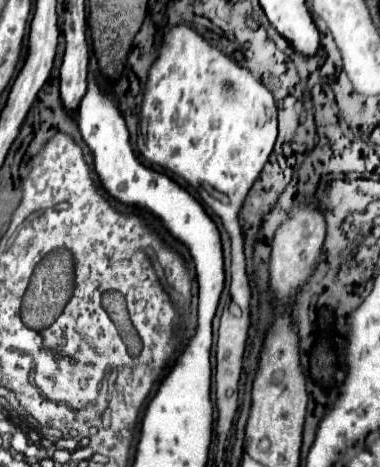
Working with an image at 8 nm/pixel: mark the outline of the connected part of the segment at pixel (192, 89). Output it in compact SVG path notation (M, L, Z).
M174 26L164 36L160 56L148 72L142 110L148 118L142 156L150 164L158 164L194 186L202 202L222 218L232 240L230 294L242 308L242 314L235 317L223 312L216 344L216 438L220 446L226 446L234 414L238 410L238 382L242 374L244 346L248 342L252 298L238 214L246 194L260 178L260 172L276 144L278 108L270 90L266 90L266 86L256 80L250 70L244 70L218 48L210 46L194 28Z

